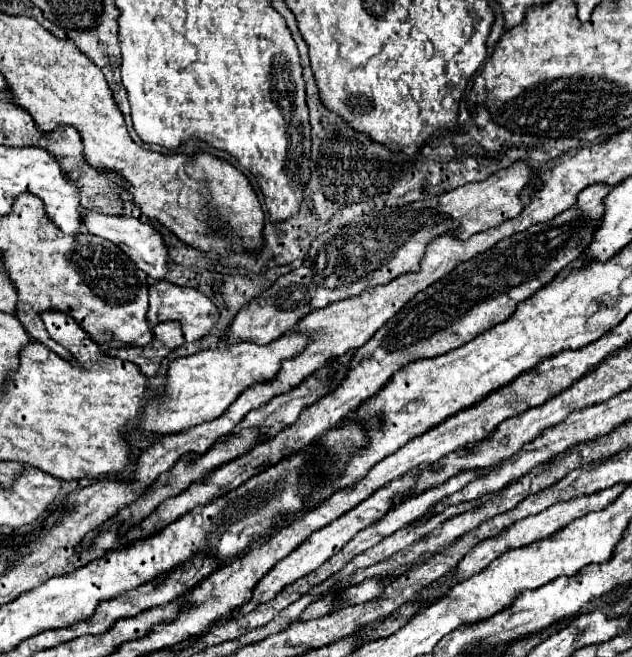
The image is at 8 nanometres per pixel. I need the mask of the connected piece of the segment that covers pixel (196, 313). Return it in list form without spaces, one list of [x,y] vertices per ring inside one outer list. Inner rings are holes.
[[[155,281],[149,285],[149,311],[147,311],[147,321],[151,327],[155,327],[157,323],[163,321],[177,321],[181,323],[183,329],[183,337],[185,341],[197,341],[201,337],[205,337],[213,325],[219,319],[219,311],[217,307],[199,291],[189,289],[189,287],[179,287],[173,285],[169,281]]]

